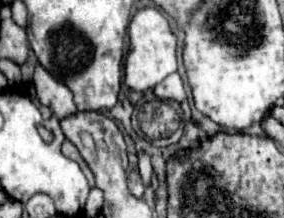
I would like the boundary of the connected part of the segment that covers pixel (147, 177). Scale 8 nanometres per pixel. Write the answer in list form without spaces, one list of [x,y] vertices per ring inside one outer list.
[[[139,150],[137,156],[139,156],[139,172],[141,172],[145,184],[149,184],[149,182],[151,182],[151,174],[153,174],[153,170],[151,170],[151,160],[149,160],[149,156],[147,156],[143,150]]]

